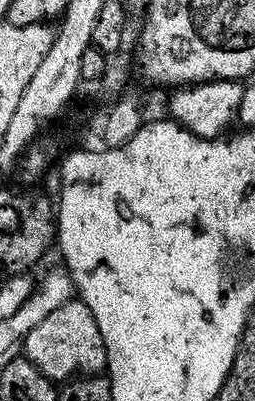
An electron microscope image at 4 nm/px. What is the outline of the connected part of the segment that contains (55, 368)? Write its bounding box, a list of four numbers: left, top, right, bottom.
[24,300,106,384]

